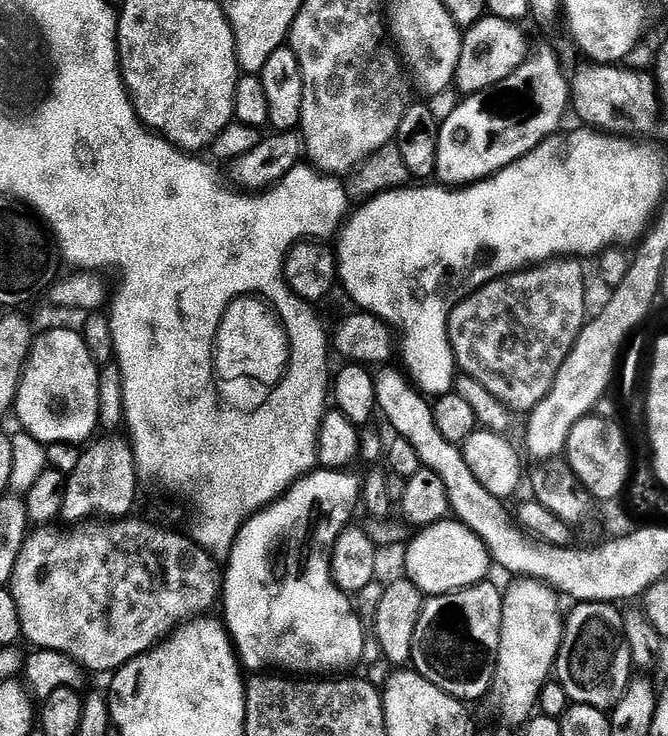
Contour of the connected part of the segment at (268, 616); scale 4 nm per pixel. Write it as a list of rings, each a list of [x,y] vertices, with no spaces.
[[[313,470],[306,476],[300,477],[279,500],[272,501],[267,508],[260,509],[240,527],[236,536],[236,543],[227,557],[224,572],[224,586],[222,589],[222,609],[224,608],[223,623],[235,647],[237,657],[249,673],[264,674],[269,670],[279,670],[284,674],[340,674],[343,668],[352,668],[364,656],[364,628],[360,625],[360,616],[352,609],[349,593],[344,592],[332,581],[332,548],[340,533],[349,527],[352,511],[356,504],[361,503],[362,480],[355,476],[352,470]]]

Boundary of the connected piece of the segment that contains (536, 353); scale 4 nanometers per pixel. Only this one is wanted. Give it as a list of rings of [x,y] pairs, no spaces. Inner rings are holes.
[[[552,258],[502,276],[484,284],[477,292],[471,292],[450,314],[448,337],[457,369],[474,378],[474,382],[486,386],[486,390],[490,390],[490,394],[511,408],[513,413],[527,414],[542,402],[542,398],[546,398],[550,386],[554,386],[558,370],[562,370],[562,362],[566,362],[574,342],[584,329],[584,303],[588,300],[588,288],[584,285],[584,268],[579,263],[581,261],[576,258]]]

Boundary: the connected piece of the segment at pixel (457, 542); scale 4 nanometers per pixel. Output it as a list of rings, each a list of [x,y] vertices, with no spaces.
[[[445,518],[439,524],[427,525],[412,544],[407,545],[405,566],[407,579],[415,582],[428,596],[441,596],[459,588],[481,583],[488,572],[488,548],[465,524],[455,518]]]

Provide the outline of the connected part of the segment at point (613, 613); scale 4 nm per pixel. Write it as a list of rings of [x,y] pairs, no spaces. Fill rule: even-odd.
[[[580,602],[564,622],[564,637],[556,655],[554,676],[573,704],[611,710],[624,696],[634,676],[631,648],[627,644],[623,611],[612,602]]]

